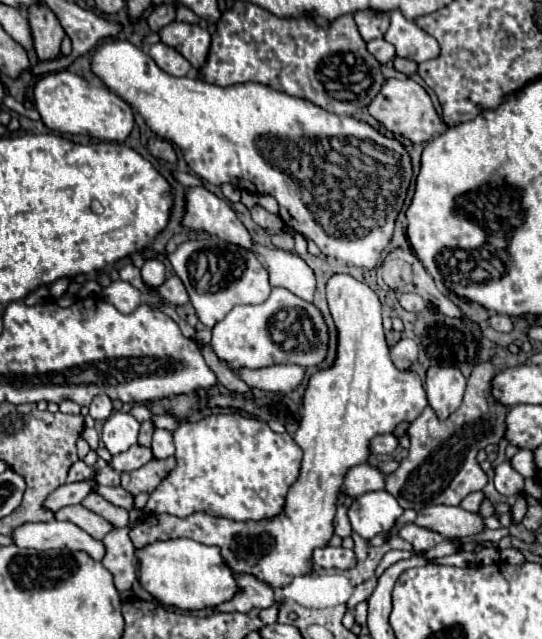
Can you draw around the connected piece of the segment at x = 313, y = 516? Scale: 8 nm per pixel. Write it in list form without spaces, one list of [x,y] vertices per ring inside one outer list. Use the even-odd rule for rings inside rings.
[[[334,274],[326,284],[326,300],[330,312],[334,316],[334,324],[338,328],[338,358],[332,368],[316,372],[306,388],[304,394],[304,414],[302,422],[294,434],[296,444],[304,450],[302,468],[298,480],[290,486],[286,496],[284,512],[274,518],[264,520],[250,520],[250,522],[236,522],[228,518],[216,518],[204,512],[178,518],[172,514],[148,514],[130,530],[130,540],[136,548],[142,548],[156,540],[170,540],[170,538],[192,538],[202,544],[214,544],[220,548],[222,560],[232,570],[232,574],[252,574],[258,580],[266,582],[272,588],[284,588],[296,576],[304,576],[312,572],[312,550],[322,548],[330,542],[334,534],[334,514],[340,488],[344,484],[344,476],[352,466],[364,464],[370,456],[370,440],[378,434],[392,432],[400,422],[412,422],[420,416],[420,412],[428,406],[426,392],[422,388],[422,380],[416,372],[400,372],[388,354],[388,346],[384,340],[382,330],[382,306],[376,292],[352,278],[350,274]]]

